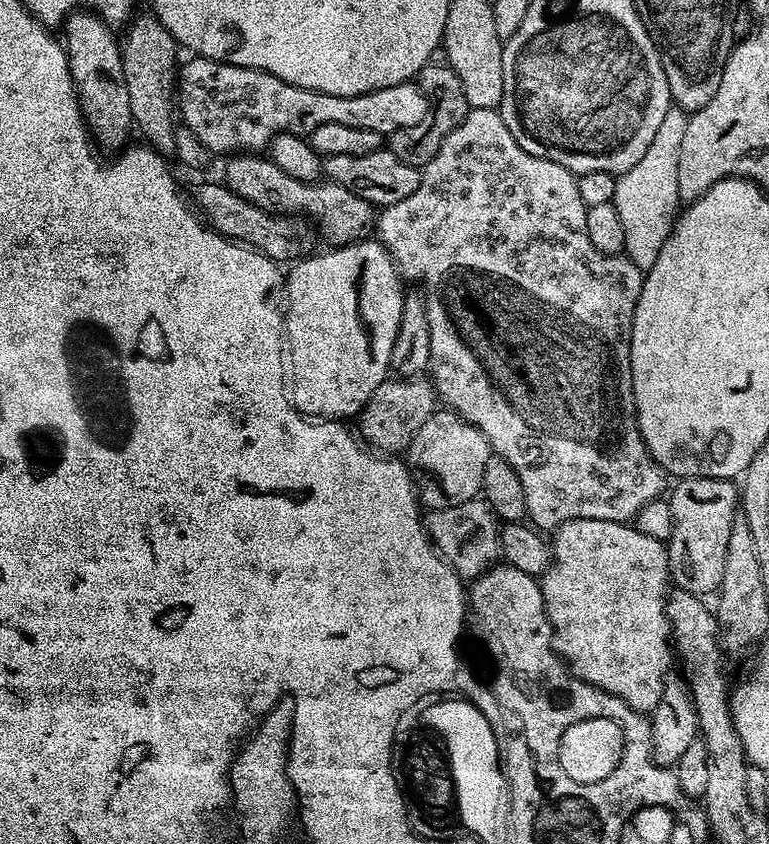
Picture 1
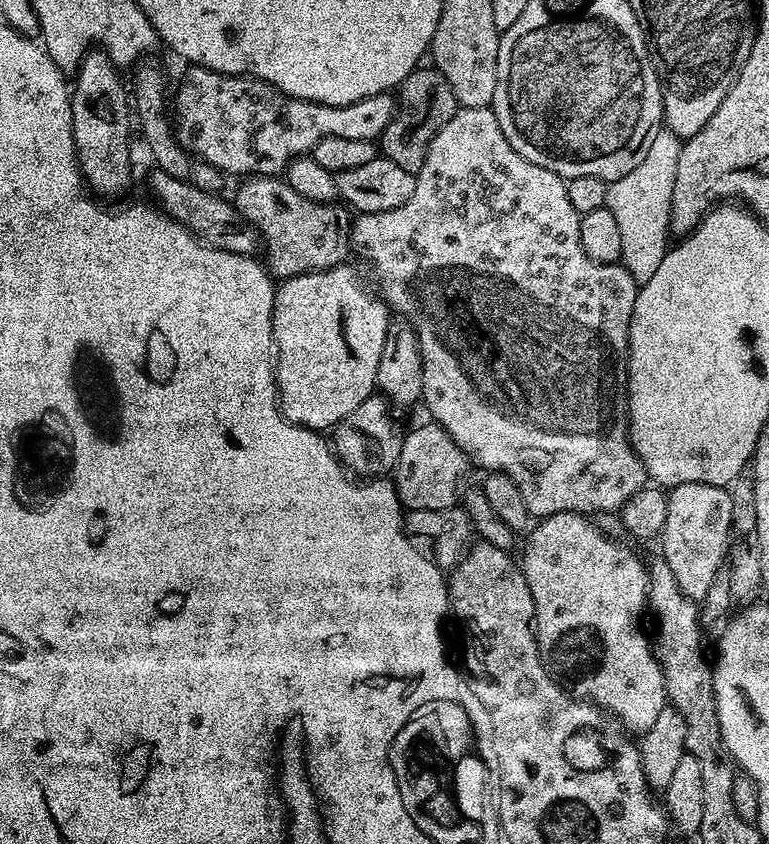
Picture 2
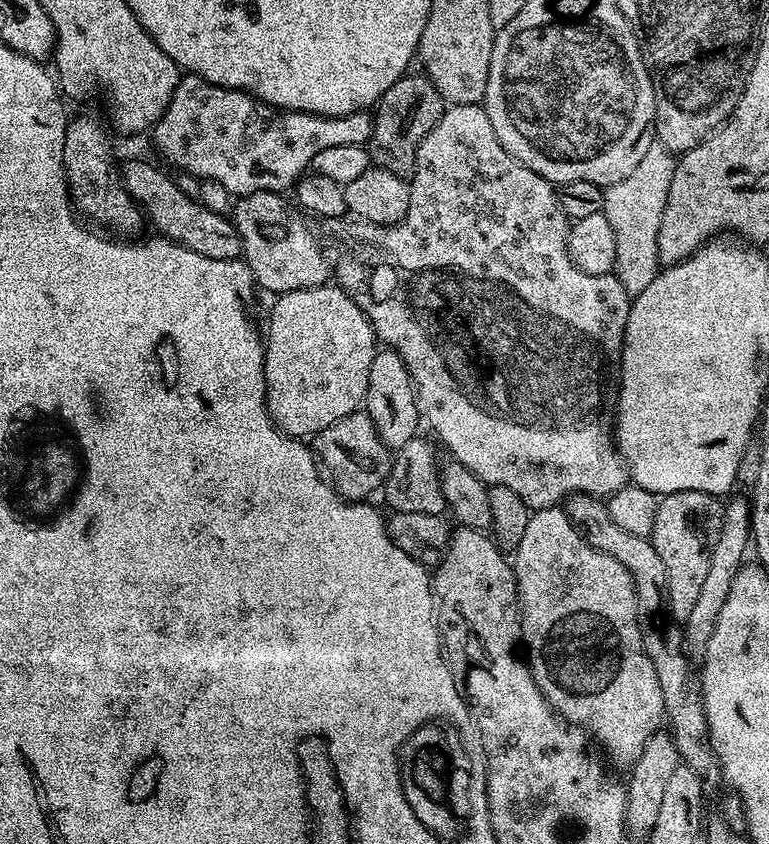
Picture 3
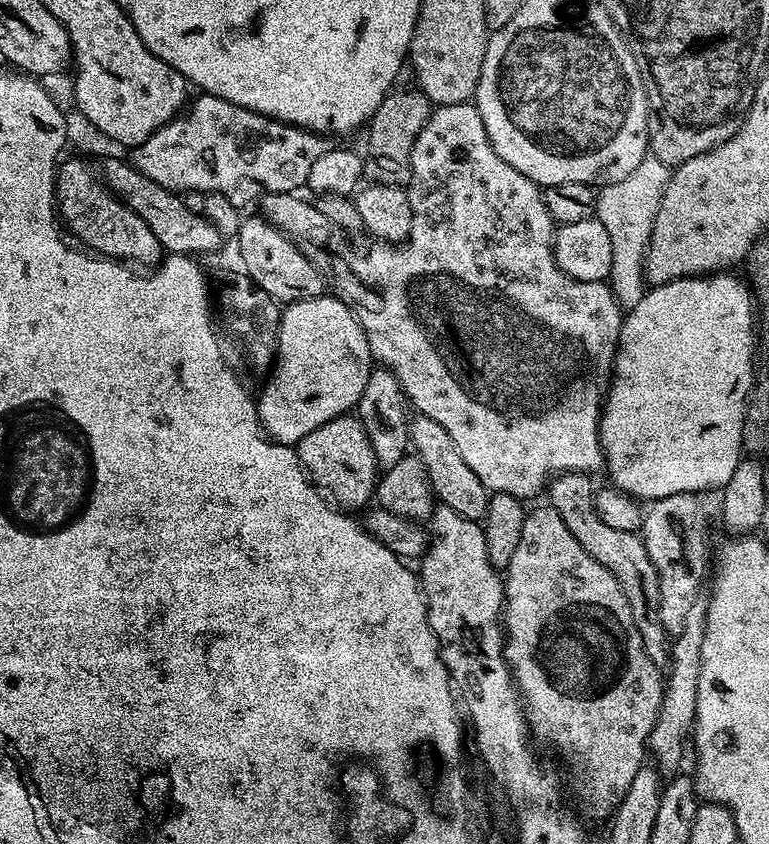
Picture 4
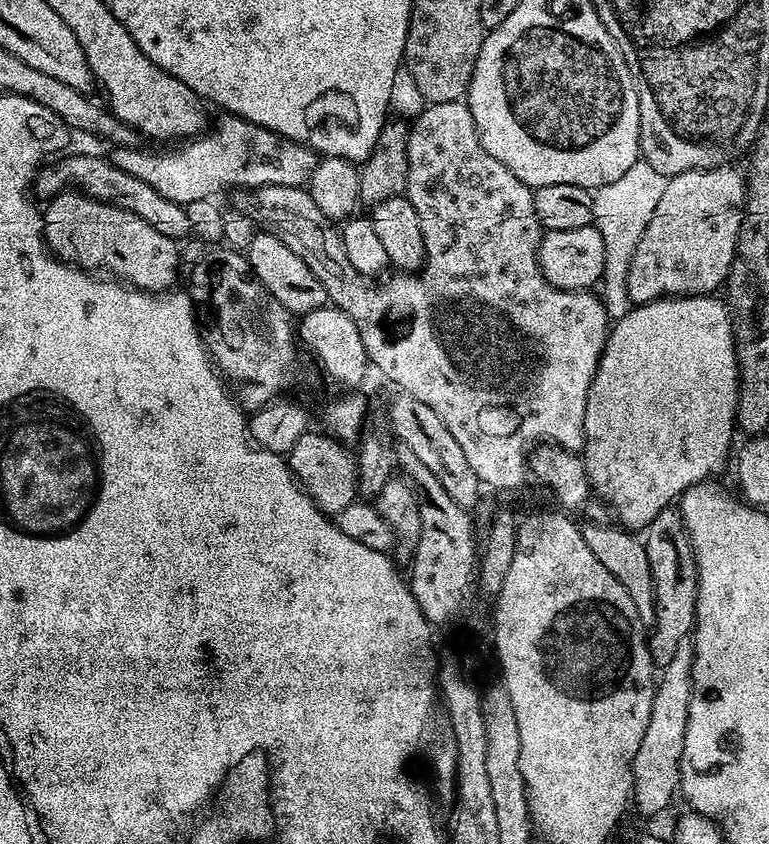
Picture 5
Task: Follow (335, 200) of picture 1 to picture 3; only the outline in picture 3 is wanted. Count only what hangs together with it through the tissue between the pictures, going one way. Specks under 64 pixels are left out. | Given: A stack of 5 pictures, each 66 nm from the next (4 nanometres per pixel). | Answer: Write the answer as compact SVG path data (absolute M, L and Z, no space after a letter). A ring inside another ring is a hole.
M255 192L249 196L241 196L235 201L234 223L244 247L242 259L252 272L253 281L259 287L261 284L266 291L272 292L271 294L325 287L330 280L329 257L328 260L324 257L311 226L304 221L305 213L291 203L288 205L284 199L285 197L279 192Z

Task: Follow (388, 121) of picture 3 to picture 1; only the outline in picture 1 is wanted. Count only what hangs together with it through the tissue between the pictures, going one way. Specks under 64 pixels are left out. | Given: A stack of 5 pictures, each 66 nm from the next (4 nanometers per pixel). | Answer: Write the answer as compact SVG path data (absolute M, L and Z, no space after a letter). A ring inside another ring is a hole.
M430 62L426 64L416 76L421 91L429 96L428 118L412 127L403 127L400 130L389 133L388 136L389 151L402 158L402 162L406 165L412 165L419 169L428 164L430 158L437 153L438 146L445 140L446 134L460 125L462 118L470 110L465 94L462 91L461 83L458 81L458 76L445 63L436 63Z

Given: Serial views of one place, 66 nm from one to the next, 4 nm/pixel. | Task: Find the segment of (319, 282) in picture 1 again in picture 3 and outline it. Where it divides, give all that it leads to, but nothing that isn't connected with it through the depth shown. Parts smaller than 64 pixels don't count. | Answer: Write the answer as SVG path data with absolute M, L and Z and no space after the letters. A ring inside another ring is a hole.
M325 286L322 288L307 288L306 290L290 290L279 293L272 304L272 313L268 316L268 332L266 328L266 343L264 346L264 381L266 382L266 402L268 414L273 424L287 434L297 438L312 438L316 433L326 430L334 422L346 418L346 414L357 411L363 405L366 386L370 382L370 362L374 362L374 354L378 351L376 331L363 308L353 302L352 297L339 286Z

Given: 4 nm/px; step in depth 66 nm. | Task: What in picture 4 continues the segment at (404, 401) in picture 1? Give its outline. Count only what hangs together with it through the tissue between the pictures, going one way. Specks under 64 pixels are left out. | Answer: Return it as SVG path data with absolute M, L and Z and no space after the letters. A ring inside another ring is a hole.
M352 414L336 416L318 426L318 430L310 430L310 434L306 434L306 438L302 438L294 447L300 465L312 483L331 497L335 507L341 510L364 510L369 507L378 483L378 465L370 438L359 418Z

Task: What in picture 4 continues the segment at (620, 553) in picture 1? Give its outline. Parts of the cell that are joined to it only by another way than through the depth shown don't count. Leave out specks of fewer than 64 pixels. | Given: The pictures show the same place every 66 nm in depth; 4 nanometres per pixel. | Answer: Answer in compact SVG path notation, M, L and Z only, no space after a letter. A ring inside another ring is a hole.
M543 506L527 513L522 526L522 538L518 538L518 550L514 550L514 558L510 558L510 566L504 576L504 615L502 627L504 630L504 659L512 670L512 678L524 702L528 727L531 733L548 744L553 744L564 755L568 768L572 771L572 784L576 792L588 804L596 808L615 809L620 799L630 790L630 782L634 782L634 774L646 764L646 749L650 730L654 730L654 722L658 718L658 710L664 697L664 680L661 669L649 658L642 646L642 634L638 634L638 626L634 626L634 614L630 610L630 602L626 602L626 594L622 594L622 586L618 586L618 578L602 566L602 562L594 562L582 546L578 546L578 538L566 530L566 522L552 507Z

